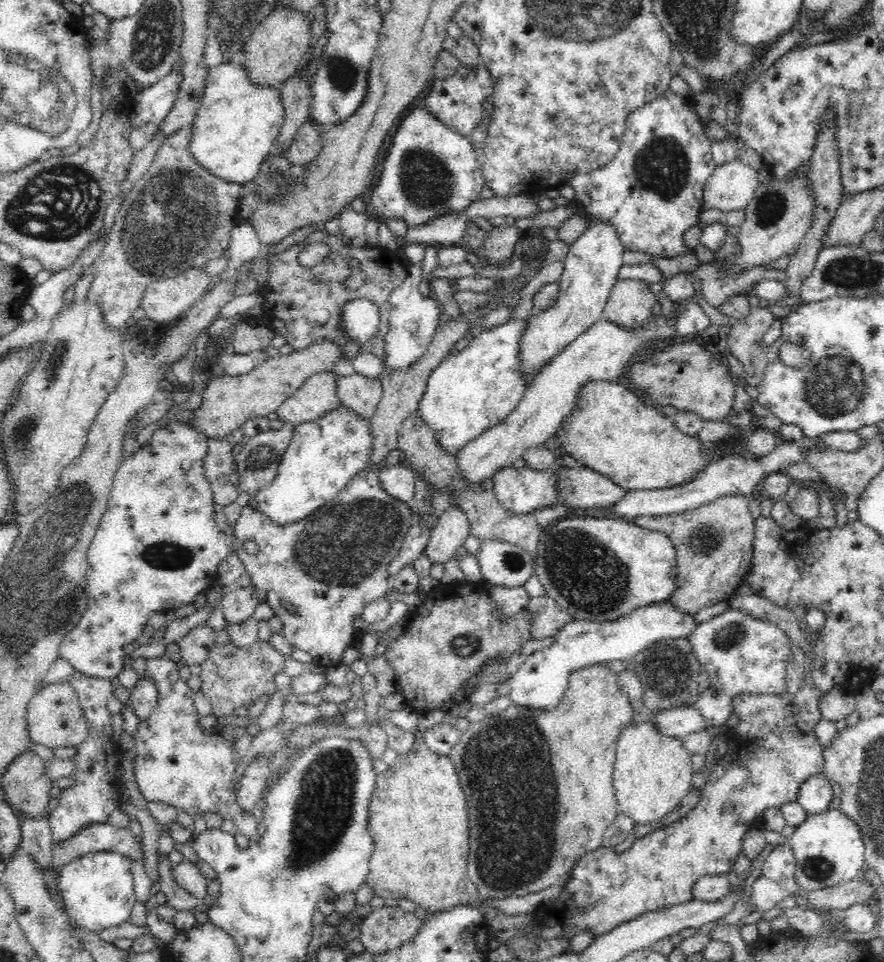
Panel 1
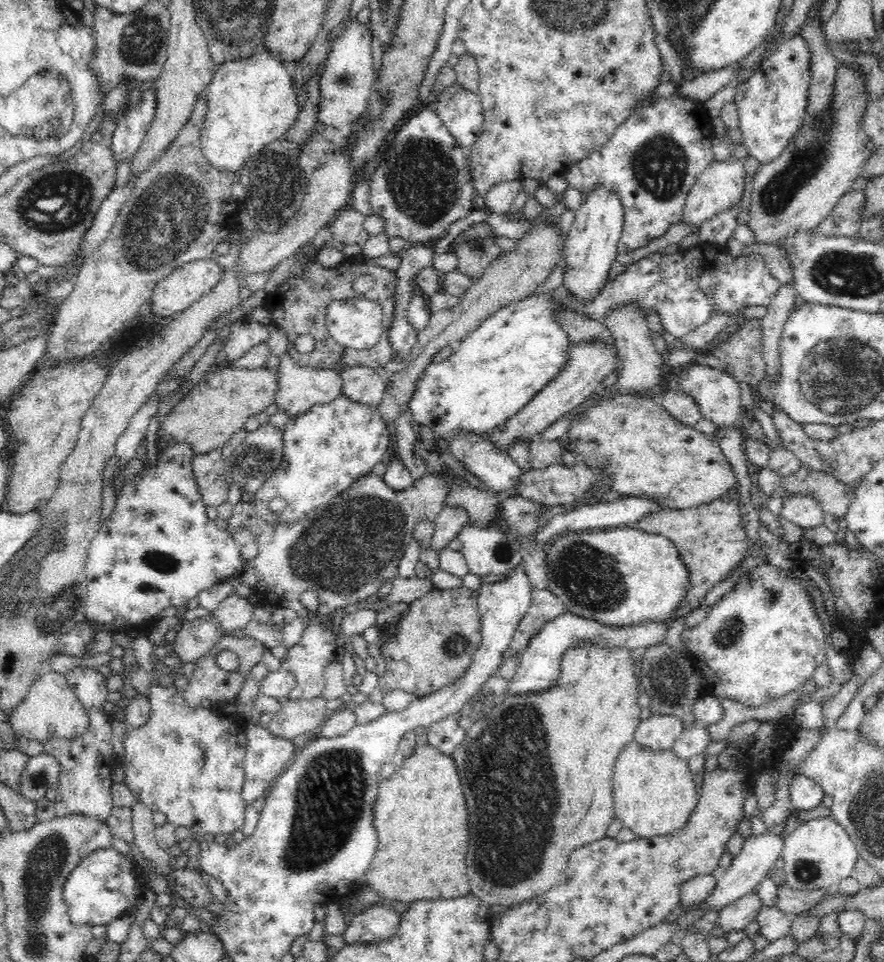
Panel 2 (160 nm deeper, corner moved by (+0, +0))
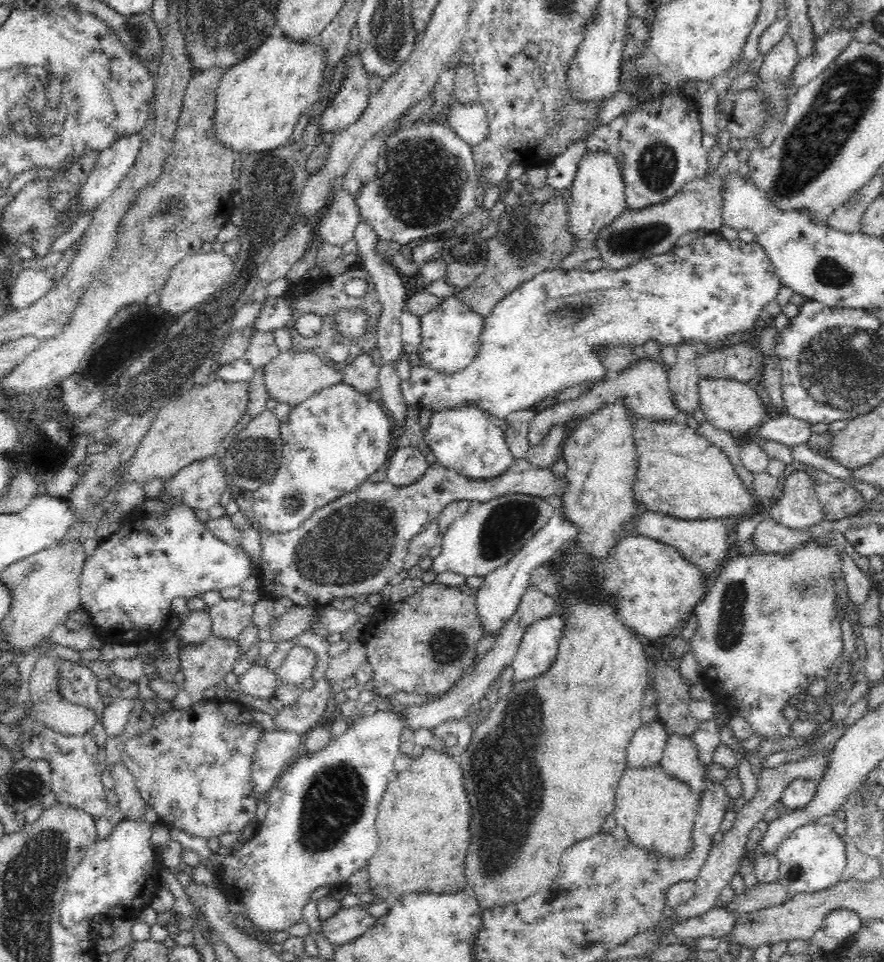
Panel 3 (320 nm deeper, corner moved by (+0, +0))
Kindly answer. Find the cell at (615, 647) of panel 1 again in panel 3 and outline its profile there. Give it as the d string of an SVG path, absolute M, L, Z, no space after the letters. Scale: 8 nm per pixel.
M558 614L535 620L524 633L512 662L512 684L532 680L550 670L558 654L565 620Z

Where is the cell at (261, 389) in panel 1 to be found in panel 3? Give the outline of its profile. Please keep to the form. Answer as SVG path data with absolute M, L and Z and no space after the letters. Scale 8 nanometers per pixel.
M210 379L206 385L195 384L176 400L164 404L154 414L153 423L140 441L136 454L117 470L117 476L123 478L123 486L128 482L144 486L154 478L165 480L187 465L215 456L221 440L247 412L248 389L248 381Z

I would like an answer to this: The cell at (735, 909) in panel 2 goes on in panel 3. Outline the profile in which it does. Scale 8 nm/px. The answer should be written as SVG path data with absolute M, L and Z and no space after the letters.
M715 907L700 916L696 915L672 924L672 935L680 941L700 940L706 937L720 940L724 935L734 932L736 919L744 914L744 912L728 912L723 907Z

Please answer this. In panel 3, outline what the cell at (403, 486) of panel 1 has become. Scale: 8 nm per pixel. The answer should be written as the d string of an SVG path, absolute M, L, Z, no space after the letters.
M398 447L388 464L385 480L398 486L406 486L420 480L430 466L419 447Z

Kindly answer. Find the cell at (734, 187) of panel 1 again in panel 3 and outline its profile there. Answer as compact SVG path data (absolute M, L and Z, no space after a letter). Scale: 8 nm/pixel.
M734 144L722 156L717 170L704 178L686 182L678 194L672 196L672 199L637 211L627 208L622 212L622 216L618 216L618 220L607 224L598 234L593 245L600 252L599 259L608 264L608 268L612 270L622 270L646 257L666 254L686 232L703 230L706 233L718 233L723 222L722 191L726 190L724 185L726 176L728 173L738 172L741 165L742 162Z

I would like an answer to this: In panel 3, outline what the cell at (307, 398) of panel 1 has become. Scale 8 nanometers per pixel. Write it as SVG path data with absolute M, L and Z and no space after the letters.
M288 350L279 351L266 366L263 366L263 379L269 397L276 398L280 403L295 407L315 392L320 392L333 384L343 381L342 370L326 364L316 353L310 351Z

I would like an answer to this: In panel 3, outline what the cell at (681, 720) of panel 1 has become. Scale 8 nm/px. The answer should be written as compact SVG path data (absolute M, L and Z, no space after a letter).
M660 719L651 724L643 724L627 748L627 768L648 768L659 764L670 735Z

